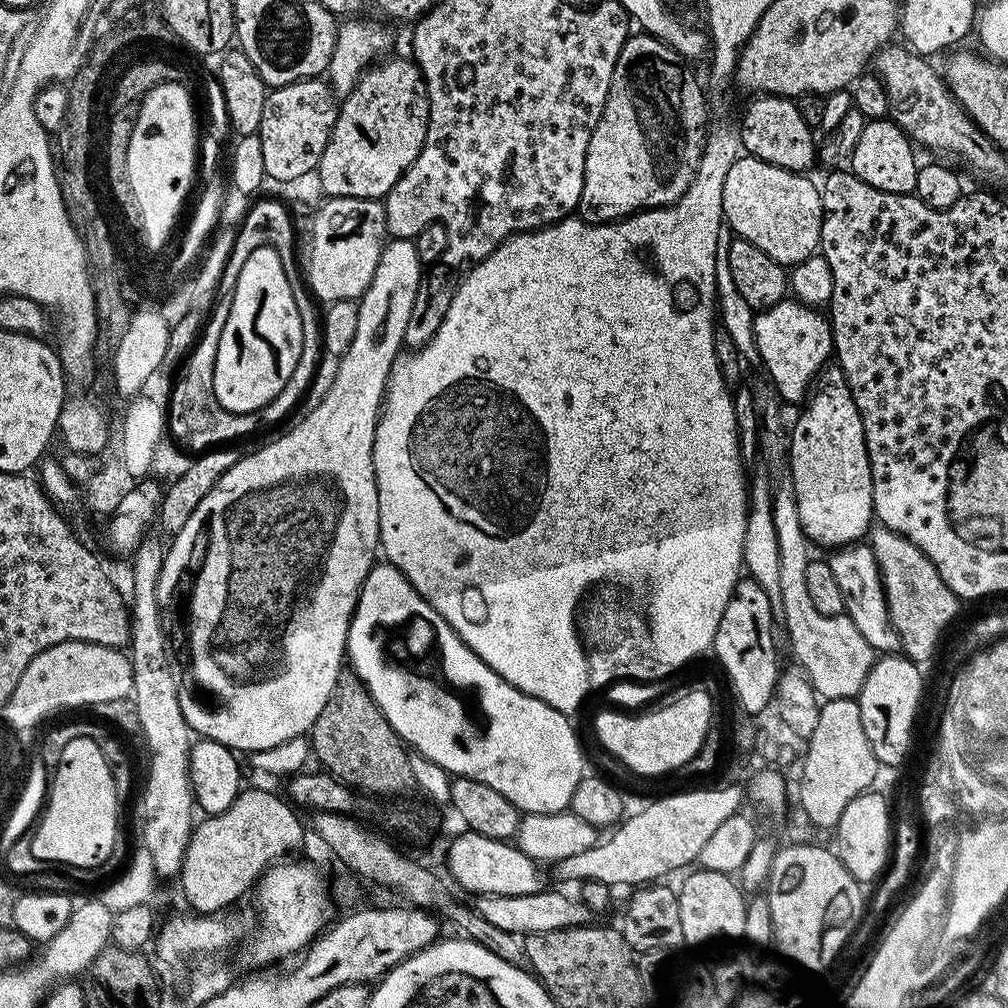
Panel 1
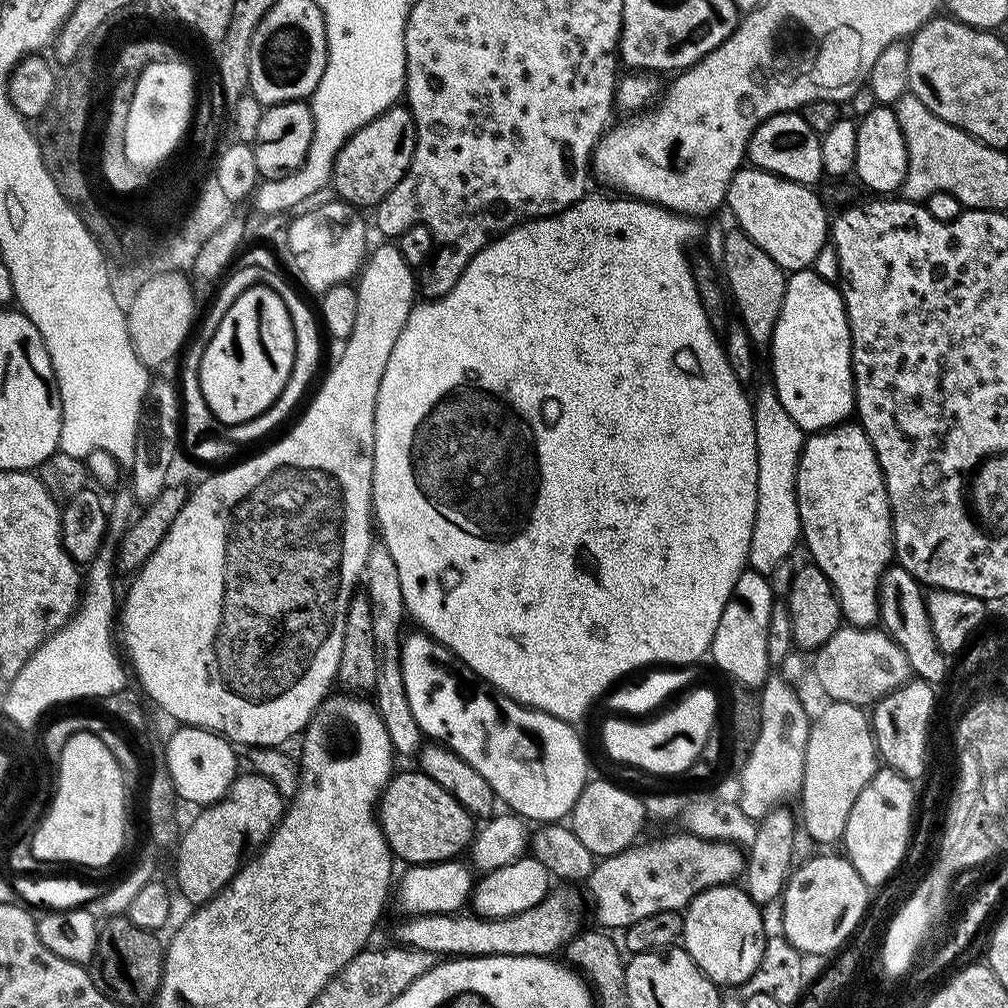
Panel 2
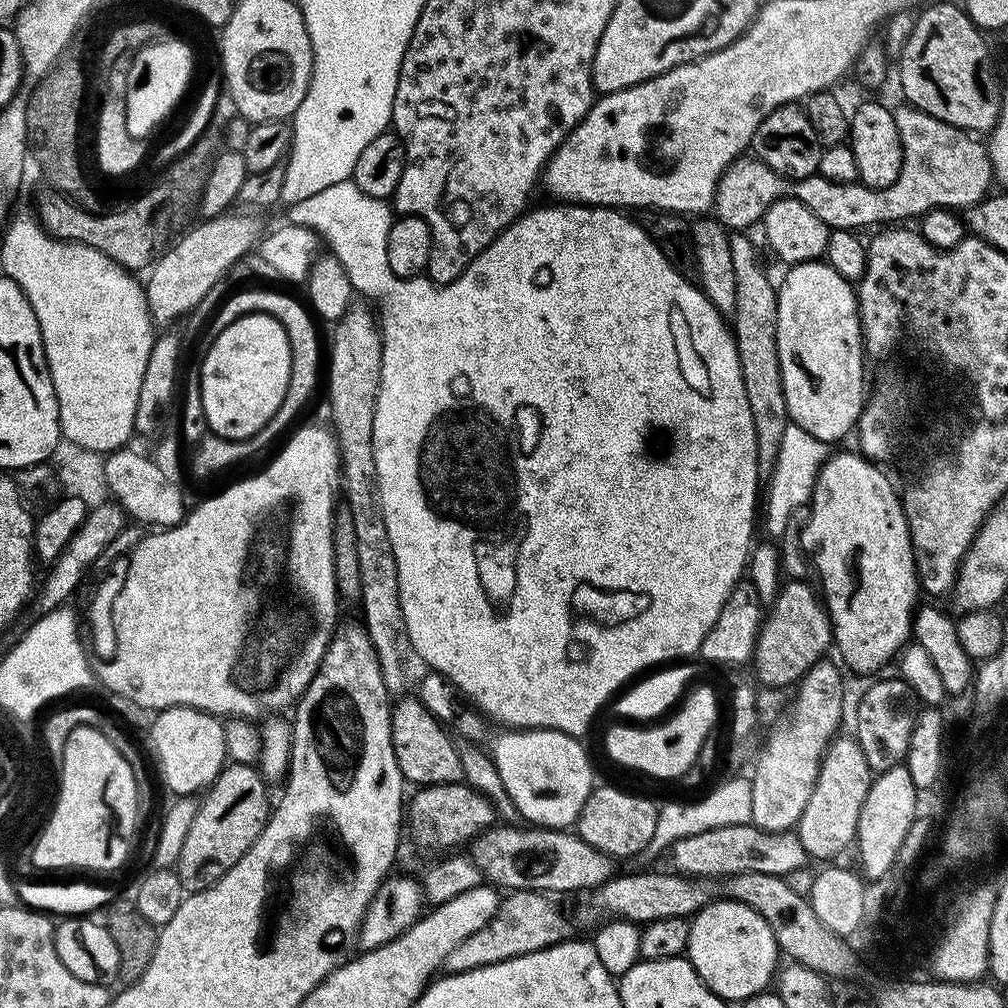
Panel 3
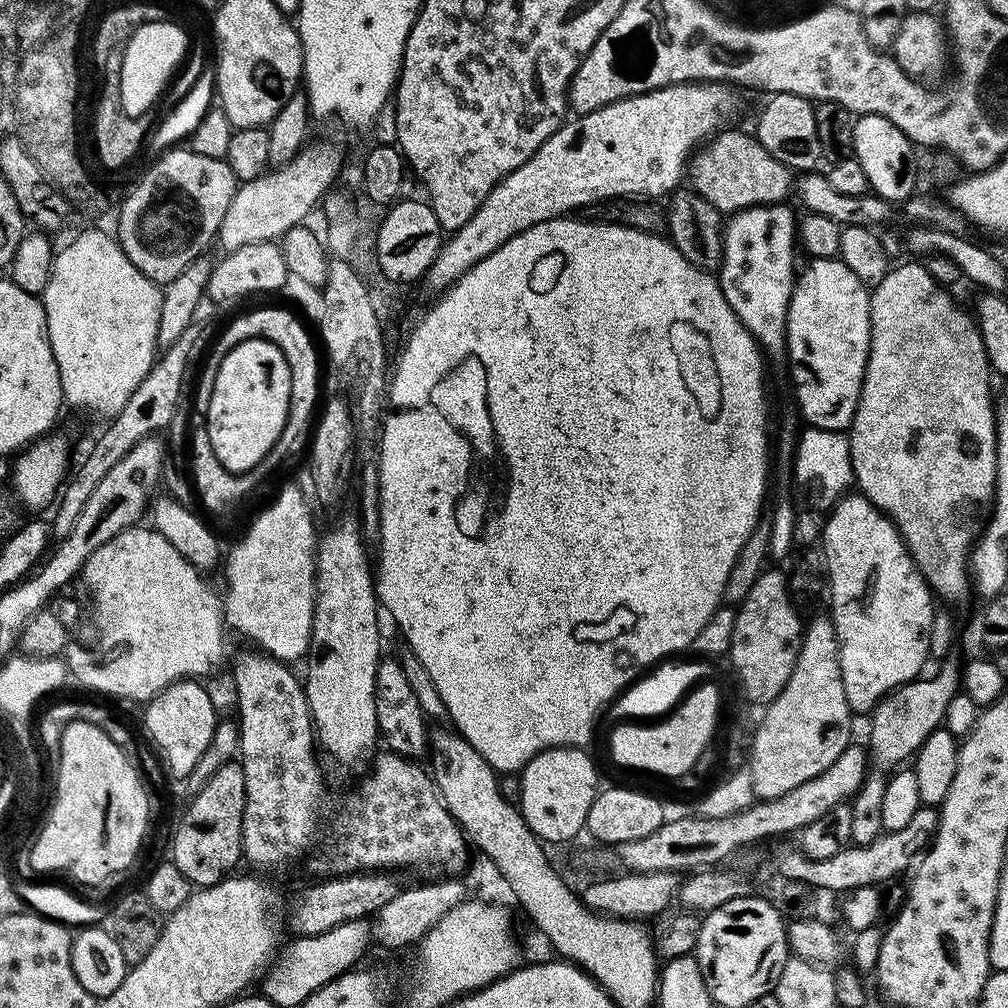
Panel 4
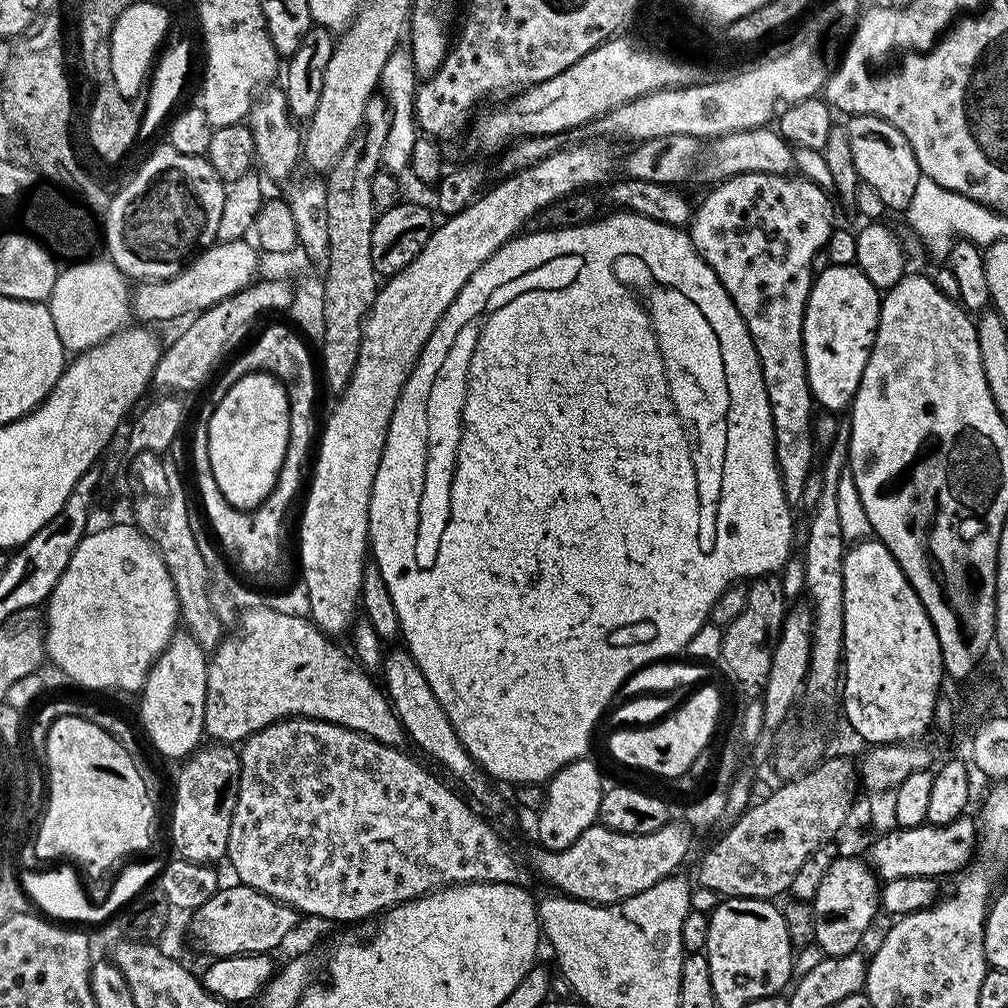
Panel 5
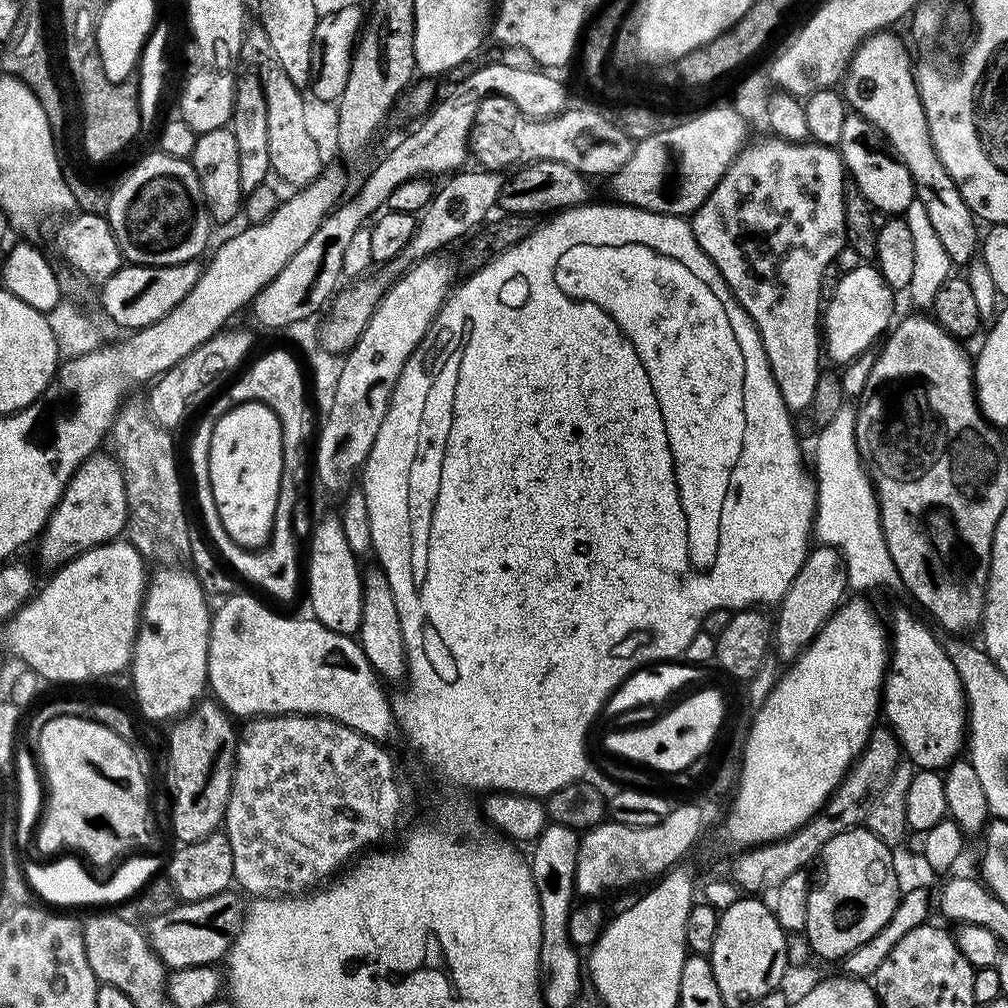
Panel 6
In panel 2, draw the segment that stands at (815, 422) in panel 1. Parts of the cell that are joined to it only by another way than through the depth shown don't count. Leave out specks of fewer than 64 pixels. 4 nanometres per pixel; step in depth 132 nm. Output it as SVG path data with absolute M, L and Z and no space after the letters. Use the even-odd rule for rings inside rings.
M845 422L838 424L835 428L825 428L824 431L809 435L805 439L797 466L796 500L802 529L802 544L808 547L808 552L812 555L809 556L811 563L818 565L822 570L822 574L826 574L826 578L834 586L836 597L840 603L841 617L853 628L873 627L880 618L880 580L884 576L884 571L890 567L894 560L892 550L892 515L890 514L890 502L886 494L886 482L884 481L882 470L878 466L878 458L874 454L874 446L859 423Z

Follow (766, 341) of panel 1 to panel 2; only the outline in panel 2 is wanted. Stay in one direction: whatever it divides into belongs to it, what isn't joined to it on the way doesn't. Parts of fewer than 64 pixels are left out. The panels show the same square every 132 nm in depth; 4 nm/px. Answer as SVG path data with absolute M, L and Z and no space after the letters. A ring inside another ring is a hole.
M815 270L794 272L788 276L782 314L774 326L770 345L772 351L772 377L777 398L789 417L805 434L815 434L825 428L835 428L853 415L856 392L852 388L852 343L850 326L846 318L844 300L833 281L824 280Z

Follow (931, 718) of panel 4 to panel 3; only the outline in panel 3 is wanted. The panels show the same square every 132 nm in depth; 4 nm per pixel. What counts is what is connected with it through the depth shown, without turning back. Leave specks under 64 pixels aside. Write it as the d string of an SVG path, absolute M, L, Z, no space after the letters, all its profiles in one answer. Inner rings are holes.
M876 680L860 696L856 704L856 732L854 738L866 754L866 762L874 774L904 764L908 758L908 746L918 715L916 691L905 680Z

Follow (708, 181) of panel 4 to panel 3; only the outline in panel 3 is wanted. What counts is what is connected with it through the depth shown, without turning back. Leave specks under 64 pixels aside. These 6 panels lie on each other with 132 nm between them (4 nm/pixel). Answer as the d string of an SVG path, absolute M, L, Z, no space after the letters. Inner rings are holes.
M907 102L901 105L900 109L897 107L893 111L892 117L900 133L906 134L906 147L902 170L890 186L867 188L859 182L830 182L830 178L822 178L819 174L787 181L761 160L741 158L724 171L716 190L715 207L720 208L720 223L728 230L748 230L751 224L759 225L763 221L770 205L785 197L802 202L811 212L818 214L830 230L837 228L847 232L896 226L908 222L911 216L923 216L931 208L967 210L981 204L994 188L987 147L981 141L979 144L976 141L979 139L971 132L950 126Z

